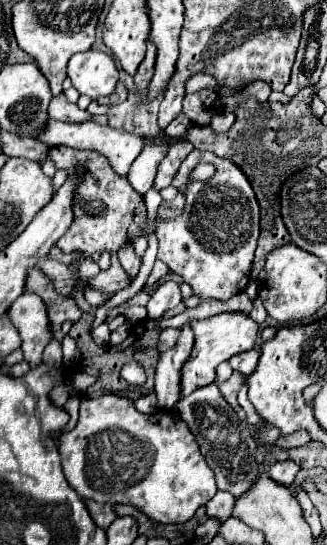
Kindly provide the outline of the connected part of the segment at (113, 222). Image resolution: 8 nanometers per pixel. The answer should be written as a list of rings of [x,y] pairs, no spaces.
[[[52,148],[50,158],[56,162],[56,168],[66,168],[68,172],[70,168],[76,168],[76,166],[90,168],[88,176],[84,178],[74,198],[74,222],[70,230],[56,242],[58,248],[66,254],[70,254],[72,250],[82,250],[86,254],[94,254],[102,250],[118,252],[120,246],[130,244],[140,236],[154,234],[160,220],[172,220],[182,214],[180,208],[174,208],[162,202],[158,208],[158,218],[154,222],[148,222],[144,196],[138,194],[124,176],[118,176],[108,164],[108,158],[104,158],[102,154],[78,152],[74,148]]]

